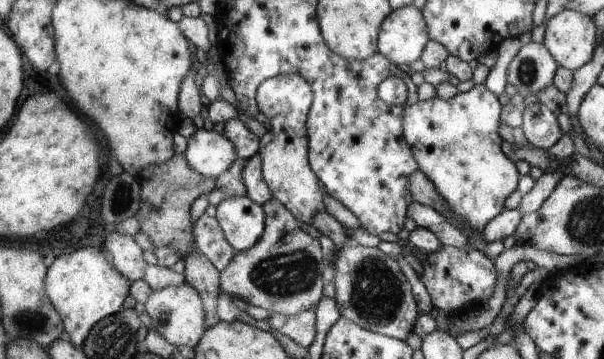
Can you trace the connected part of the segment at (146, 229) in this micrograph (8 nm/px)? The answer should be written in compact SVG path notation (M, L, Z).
M176 154L169 162L159 166L149 166L138 175L140 183L140 210L134 215L143 233L148 235L156 247L173 246L180 256L186 256L194 247L190 207L200 197L208 195L216 188L214 177L201 175L192 168L185 154Z

